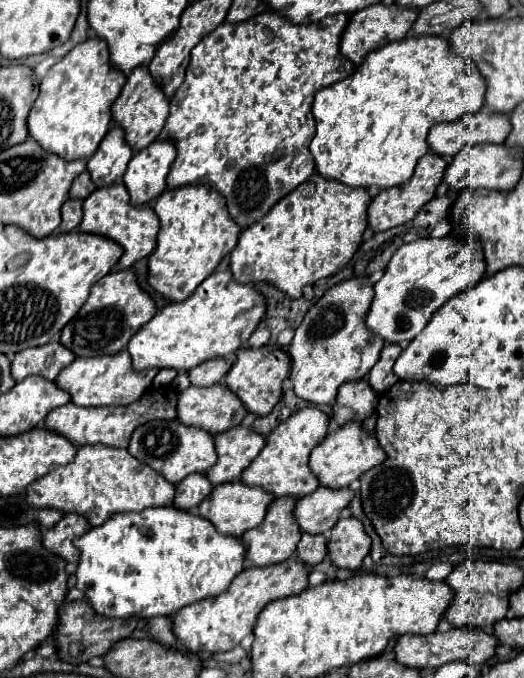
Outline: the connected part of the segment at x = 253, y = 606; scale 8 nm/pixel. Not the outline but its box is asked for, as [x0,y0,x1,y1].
[172,555,308,657]

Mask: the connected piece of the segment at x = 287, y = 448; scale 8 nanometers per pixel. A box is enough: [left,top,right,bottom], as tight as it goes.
[242,407,330,497]

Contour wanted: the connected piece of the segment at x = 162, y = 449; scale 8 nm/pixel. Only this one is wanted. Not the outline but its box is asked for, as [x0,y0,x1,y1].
[128,419,218,483]

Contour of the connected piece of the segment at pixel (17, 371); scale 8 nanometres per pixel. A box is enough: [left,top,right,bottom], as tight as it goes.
[12,341,76,381]

